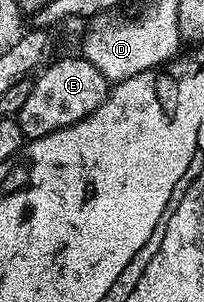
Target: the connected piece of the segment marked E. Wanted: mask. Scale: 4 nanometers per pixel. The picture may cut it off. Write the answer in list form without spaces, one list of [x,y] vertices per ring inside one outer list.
[[[75,54],[57,60],[45,65],[37,73],[32,94],[28,94],[24,106],[20,106],[18,111],[16,119],[26,140],[44,138],[56,130],[80,122],[88,114],[92,114],[92,110],[96,110],[96,106],[100,106],[100,102],[104,102],[106,97],[108,81],[85,56]]]

